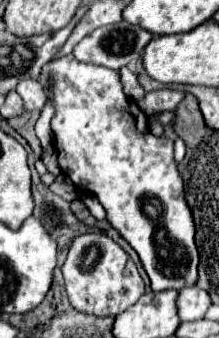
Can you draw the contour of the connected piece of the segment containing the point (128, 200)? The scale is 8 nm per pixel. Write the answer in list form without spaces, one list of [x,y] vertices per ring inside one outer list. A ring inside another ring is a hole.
[[[64,55],[52,59],[42,67],[38,77],[44,89],[54,89],[54,117],[52,133],[54,147],[58,151],[58,165],[70,181],[84,191],[98,197],[108,213],[108,223],[132,245],[138,253],[148,277],[152,291],[182,289],[196,285],[198,281],[198,249],[196,249],[196,227],[190,207],[184,199],[184,181],[174,161],[174,141],[168,137],[154,137],[148,129],[148,117],[144,111],[124,95],[118,71],[86,65],[74,59],[74,55]]]

